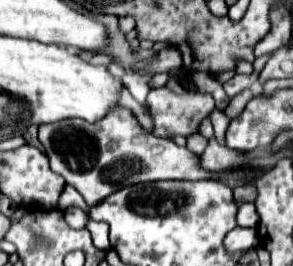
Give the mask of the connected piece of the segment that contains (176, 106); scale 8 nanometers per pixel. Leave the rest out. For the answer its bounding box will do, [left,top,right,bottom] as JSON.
[148,89,214,137]

